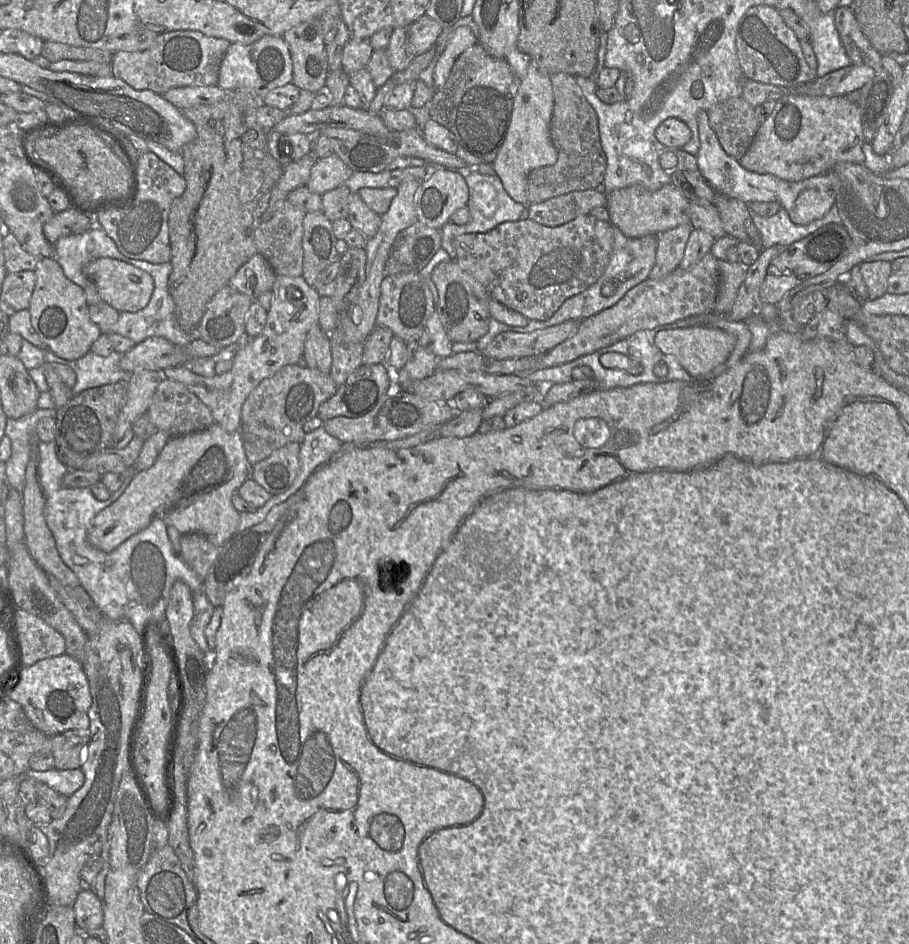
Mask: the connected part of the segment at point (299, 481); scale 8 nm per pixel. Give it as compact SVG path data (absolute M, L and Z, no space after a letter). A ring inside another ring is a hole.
M323 424L317 429L305 433L300 444L300 469L291 485L293 487L291 496L302 489L312 473L339 453L342 447L343 443L327 433Z

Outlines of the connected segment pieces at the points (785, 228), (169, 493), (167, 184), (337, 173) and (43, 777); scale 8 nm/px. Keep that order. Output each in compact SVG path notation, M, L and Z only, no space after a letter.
M835 204L821 219L814 220L806 225L793 223L784 208L770 217L752 213L752 220L761 235L761 250L775 245L788 246L828 224L842 223Z
M213 423L199 432L171 437L155 463L149 469L136 472L121 496L95 516L88 529L88 541L94 548L109 553L149 526L154 519L160 519L167 526L174 526L182 535L199 533L221 548L237 531L240 516L231 498L250 477L250 470L240 431L228 432L218 423Z
M151 151L141 152L137 159L138 194L134 203L123 209L101 211L95 224L113 240L124 256L161 264L171 260L168 216L171 203L186 189L185 178Z
M333 152L327 157L317 159L306 186L311 192L322 195L345 184L352 173L353 170Z
M53 768L47 771L29 769L26 776L48 785L65 796L71 796L85 781L85 775L80 768L67 770Z

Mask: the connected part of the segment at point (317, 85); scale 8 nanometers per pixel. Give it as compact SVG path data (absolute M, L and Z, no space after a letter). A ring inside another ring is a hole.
M320 18L302 22L286 31L282 37L291 53L292 83L300 90L315 94L325 90L329 66Z

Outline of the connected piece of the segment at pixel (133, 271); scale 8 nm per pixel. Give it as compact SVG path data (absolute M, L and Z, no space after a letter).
M101 257L90 261L84 266L84 274L96 286L102 301L119 312L137 312L143 309L154 290L154 280L148 272L114 258Z

